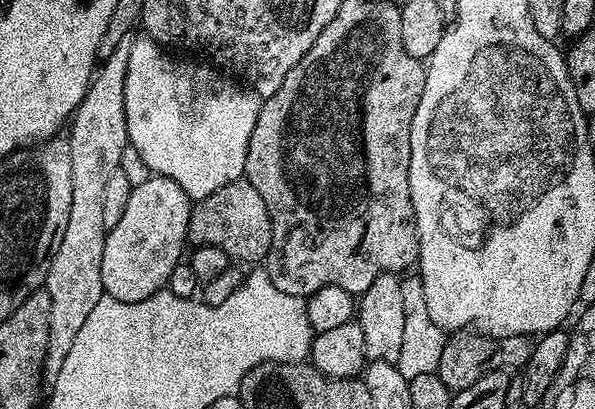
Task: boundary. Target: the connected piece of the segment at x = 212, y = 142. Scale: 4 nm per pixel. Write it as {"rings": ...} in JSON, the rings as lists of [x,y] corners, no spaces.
{"rings":[[[148,38],[140,39],[132,41],[127,62],[125,113],[129,148],[137,151],[138,158],[150,168],[150,173],[174,180],[193,202],[207,198],[233,180],[242,179],[262,97],[252,90],[228,84],[224,80],[226,77],[212,67],[209,69],[201,64],[188,64],[185,60],[172,60],[162,45]]]}

